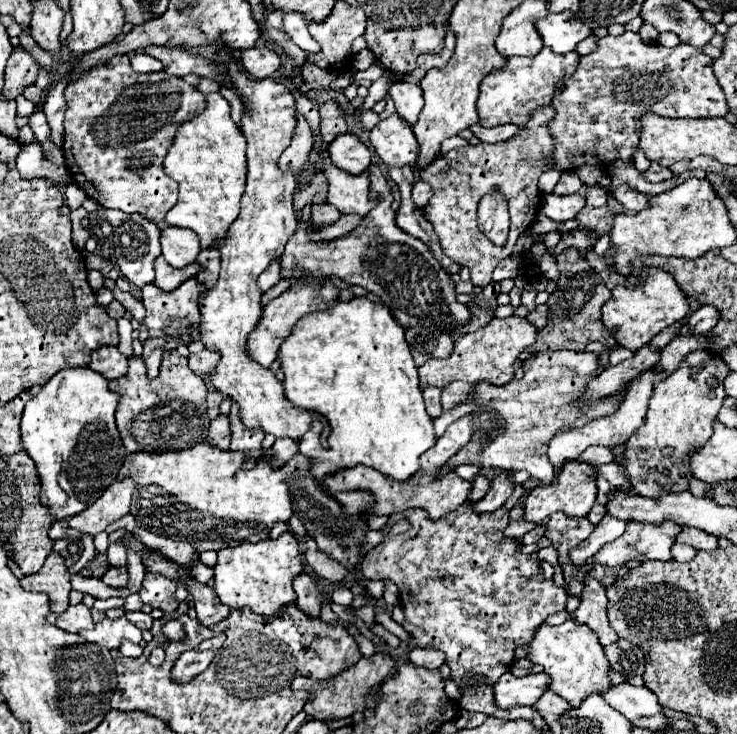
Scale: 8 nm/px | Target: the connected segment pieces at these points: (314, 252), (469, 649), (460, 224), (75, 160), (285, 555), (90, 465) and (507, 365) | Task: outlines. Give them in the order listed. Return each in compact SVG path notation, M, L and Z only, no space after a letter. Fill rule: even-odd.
M376 163L370 165L370 197L380 199L376 207L358 223L354 231L334 239L332 243L312 243L308 239L308 225L300 225L300 229L286 243L286 251L280 261L280 277L338 277L348 285L360 285L378 295L404 329L434 325L450 335L458 333L458 329L468 321L470 311L466 305L456 301L454 283L432 257L430 249L420 239L414 239L396 227L396 213L390 207L392 191L388 179Z
M466 501L466 503L460 505L458 509L446 513L444 517L440 517L438 521L432 521L424 509L408 509L408 511L390 515L386 527L382 529L382 533L384 533L382 543L378 543L372 551L366 553L366 557L362 559L362 567L360 567L360 569L362 569L362 575L364 575L368 581L372 581L374 577L378 577L378 579L390 579L390 581L396 583L396 587L398 587L398 591L400 591L400 605L402 605L404 615L406 615L404 629L412 635L410 645L412 645L412 647L434 647L434 649L444 651L444 653L446 653L446 665L452 669L452 677L454 677L454 681L456 681L458 685L462 683L462 679L464 679L464 675L466 675L468 671L470 671L472 675L484 675L484 677L488 679L488 683L494 683L496 679L500 679L500 675L506 673L506 671L508 671L508 665L512 665L512 661L514 661L516 645L520 647L520 645L530 643L530 641L532 641L532 635L534 635L536 629L546 621L548 615L566 609L566 597L568 597L566 589L558 587L558 585L554 583L554 579L542 579L542 581L538 581L536 577L538 577L538 573L542 571L538 555L536 555L536 553L524 555L524 553L520 551L520 541L518 541L518 539L510 539L510 537L504 535L504 530L509 522L508 509L500 507L500 509L492 511L492 513L478 513L478 511L470 509L470 507L472 507L472 505ZM400 519L410 519L412 527L410 527L410 531L406 531L406 533L402 533L402 535L392 535L392 533L390 533L390 527L392 527L396 521L400 521Z
M552 105L540 107L532 113L528 125L522 127L522 133L492 145L480 143L476 147L464 145L452 149L450 153L440 155L436 161L432 161L428 167L420 169L420 177L434 189L434 197L424 207L424 215L434 225L442 251L456 263L470 269L470 281L476 287L486 287L488 283L492 283L492 271L496 269L496 265L512 255L516 239L526 233L536 219L540 205L538 177L554 165L552 161L544 159L552 153L552 139L548 139L548 121L552 117ZM494 189L498 189L506 197L509 214L512 215L506 247L496 247L494 243L490 243L484 233L480 233L476 223L476 207L480 199Z
M116 55L110 63L70 81L64 95L68 109L62 151L74 181L104 209L140 213L154 223L162 221L178 199L178 185L162 171L162 161L178 127L204 111L204 93L164 71L134 73L128 55Z
M282 533L278 539L242 543L238 547L228 547L218 553L218 565L214 567L214 591L220 601L232 609L250 607L258 615L280 617L284 607L296 601L292 589L294 577L302 573L302 553L300 543L292 533Z
M90 367L58 371L48 383L42 385L40 393L26 403L20 421L20 437L24 451L36 463L42 481L40 503L48 507L52 521L62 521L88 509L116 481L116 475L128 453L122 445L120 433L114 423L116 405L118 395L110 391L108 381L102 375L96 375L96 371L90 371Z
M508 317L508 319L492 319L486 327L478 329L476 333L468 333L456 339L456 351L448 359L430 359L430 363L424 363L420 371L420 387L446 387L452 381L468 381L468 383L480 383L490 381L492 385L508 383L514 377L514 361L518 355L536 341L538 329L524 317Z

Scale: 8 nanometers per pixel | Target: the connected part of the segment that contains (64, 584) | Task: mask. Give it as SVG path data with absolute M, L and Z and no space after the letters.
M52 551L44 563L44 567L36 575L28 575L20 579L20 585L26 591L40 591L50 597L50 609L54 613L62 613L68 609L68 595L70 595L70 573L64 565L60 553Z

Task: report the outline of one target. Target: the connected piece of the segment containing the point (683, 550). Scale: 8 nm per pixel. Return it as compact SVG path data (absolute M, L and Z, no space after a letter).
M676 543L674 545L674 559L676 561L692 561L696 557L696 549L690 547L690 545L684 545L684 543Z

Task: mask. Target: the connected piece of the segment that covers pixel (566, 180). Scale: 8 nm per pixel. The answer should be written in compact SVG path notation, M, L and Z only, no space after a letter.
M562 173L562 177L560 177L560 181L556 183L556 187L554 187L554 195L566 195L566 193L578 193L578 189L582 187L582 181L578 179L578 175L576 173Z

